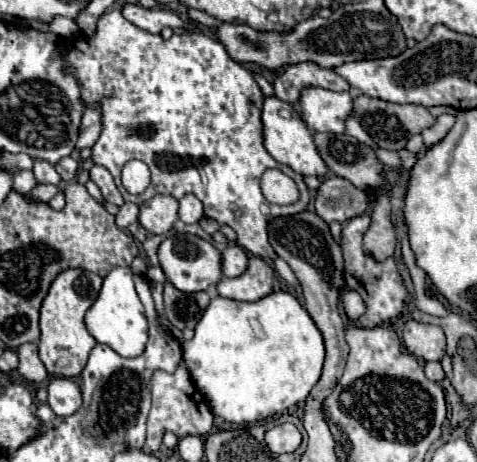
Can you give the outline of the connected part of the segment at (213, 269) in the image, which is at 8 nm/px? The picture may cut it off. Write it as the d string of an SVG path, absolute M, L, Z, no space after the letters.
M177 234L177 236L163 240L159 246L159 262L161 262L161 268L167 276L167 280L177 290L183 290L187 294L209 290L211 286L217 286L217 282L223 278L221 252L211 242L205 242L199 236Z

